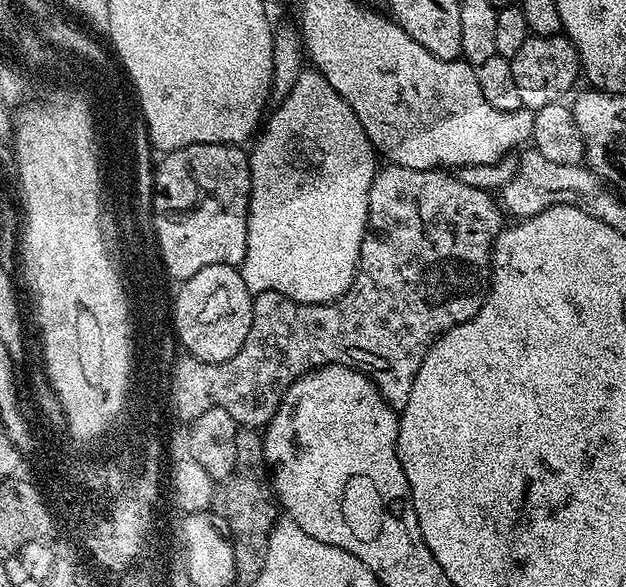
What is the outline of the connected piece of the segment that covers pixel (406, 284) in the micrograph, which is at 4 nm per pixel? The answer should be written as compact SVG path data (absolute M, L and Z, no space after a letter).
M389 163L384 167L377 171L370 186L368 233L364 235L364 241L362 242L360 265L356 267L356 276L352 279L352 284L346 290L346 294L339 296L331 304L296 304L290 298L286 298L277 292L255 293L252 301L250 334L246 334L246 342L242 346L242 350L238 350L238 354L234 354L234 358L230 358L221 364L202 364L198 358L187 354L179 357L179 360L182 361L182 376L171 376L170 381L172 408L176 411L178 419L191 422L198 419L202 414L206 414L206 410L221 408L226 410L226 414L230 414L230 418L234 418L234 422L240 428L263 429L274 418L276 407L280 405L280 399L283 398L286 389L304 373L311 372L313 368L323 368L325 364L341 364L347 368L355 368L357 372L369 376L377 390L382 394L384 401L392 408L403 410L408 405L410 390L414 386L414 378L426 358L429 348L435 344L437 336L442 336L454 326L474 318L474 314L478 314L478 310L482 310L484 299L488 297L486 285L492 275L492 246L506 227L506 213L503 207L494 199L493 193L483 192L474 186L466 186L466 182L462 182L447 171L435 168L414 170L393 163Z

